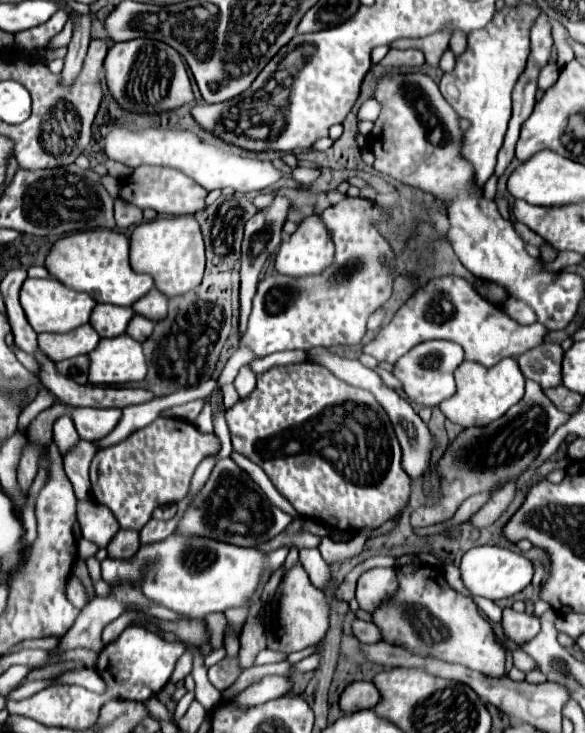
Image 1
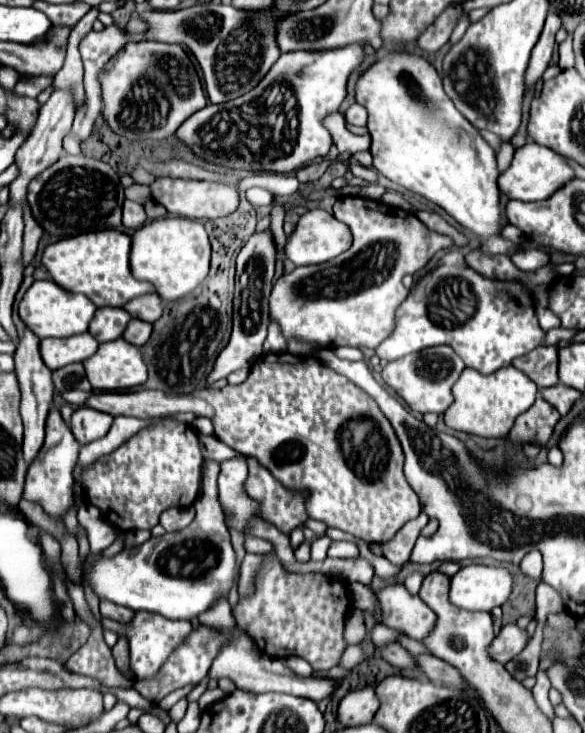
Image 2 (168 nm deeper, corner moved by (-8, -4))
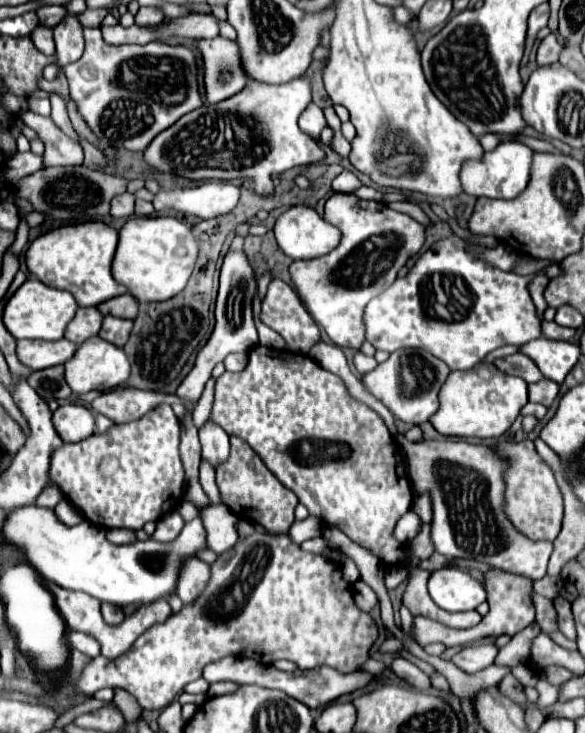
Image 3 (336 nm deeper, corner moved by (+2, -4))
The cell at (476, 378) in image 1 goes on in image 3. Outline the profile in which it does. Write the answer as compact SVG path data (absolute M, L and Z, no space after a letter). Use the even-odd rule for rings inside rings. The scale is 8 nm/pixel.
M480 363L468 371L452 371L440 391L440 409L430 423L444 437L496 439L510 429L520 409L528 403L528 385L514 375L502 373L494 363Z

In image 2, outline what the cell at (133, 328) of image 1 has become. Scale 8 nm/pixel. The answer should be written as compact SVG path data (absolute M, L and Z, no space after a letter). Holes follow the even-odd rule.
M130 319L128 321L128 327L124 329L124 339L136 347L142 347L148 337L152 333L152 325L150 323L144 323L140 319Z

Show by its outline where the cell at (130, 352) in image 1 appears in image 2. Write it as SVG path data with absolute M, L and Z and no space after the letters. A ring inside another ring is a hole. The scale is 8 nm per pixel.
M122 337L100 343L100 351L84 361L84 369L94 391L130 389L148 379L142 353Z

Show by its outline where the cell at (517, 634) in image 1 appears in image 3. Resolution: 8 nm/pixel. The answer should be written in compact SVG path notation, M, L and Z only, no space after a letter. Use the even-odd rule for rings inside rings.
M486 641L486 643L476 643L476 645L466 645L462 651L458 651L452 657L452 663L456 667L460 667L466 673L478 673L482 669L486 669L488 665L494 663L498 655L498 647L494 641Z

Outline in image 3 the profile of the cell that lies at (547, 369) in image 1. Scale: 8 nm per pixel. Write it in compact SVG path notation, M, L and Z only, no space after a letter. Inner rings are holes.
M514 353L514 355L508 355L508 357L496 359L494 365L496 365L500 371L504 371L504 373L522 377L526 383L536 383L536 381L544 379L544 375L540 373L538 365L536 365L530 357L526 357L524 353Z

